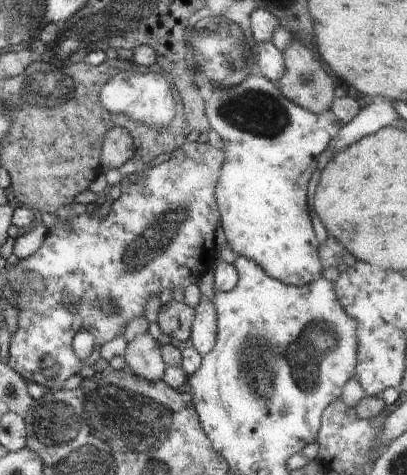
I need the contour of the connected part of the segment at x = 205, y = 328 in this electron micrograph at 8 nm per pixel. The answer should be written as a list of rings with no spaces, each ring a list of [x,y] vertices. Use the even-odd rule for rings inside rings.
[[[202,295],[195,310],[189,339],[196,351],[203,356],[214,347],[217,336],[217,311],[214,301],[208,300],[205,295]]]

